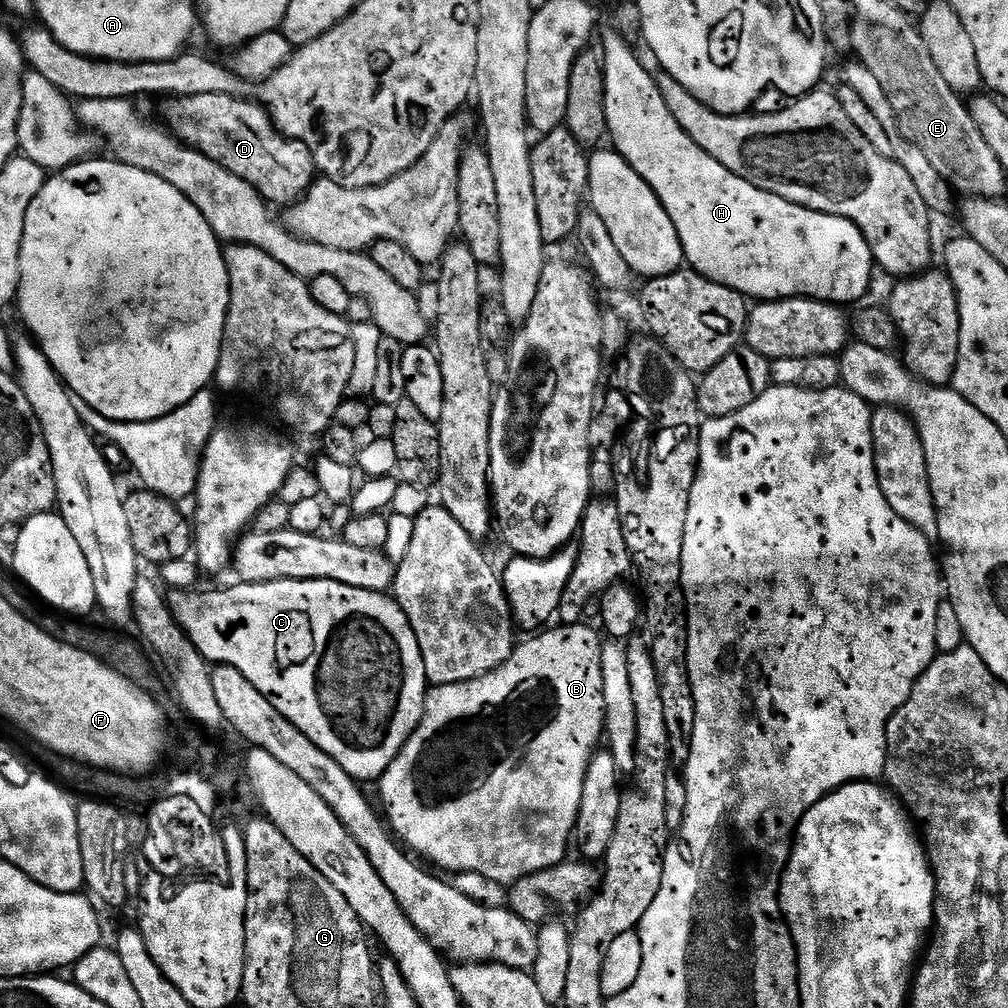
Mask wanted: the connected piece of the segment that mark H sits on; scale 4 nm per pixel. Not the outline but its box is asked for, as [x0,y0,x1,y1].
[602,28,874,306]

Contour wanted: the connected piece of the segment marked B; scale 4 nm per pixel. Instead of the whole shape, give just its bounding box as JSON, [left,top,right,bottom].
[378,622,604,886]

